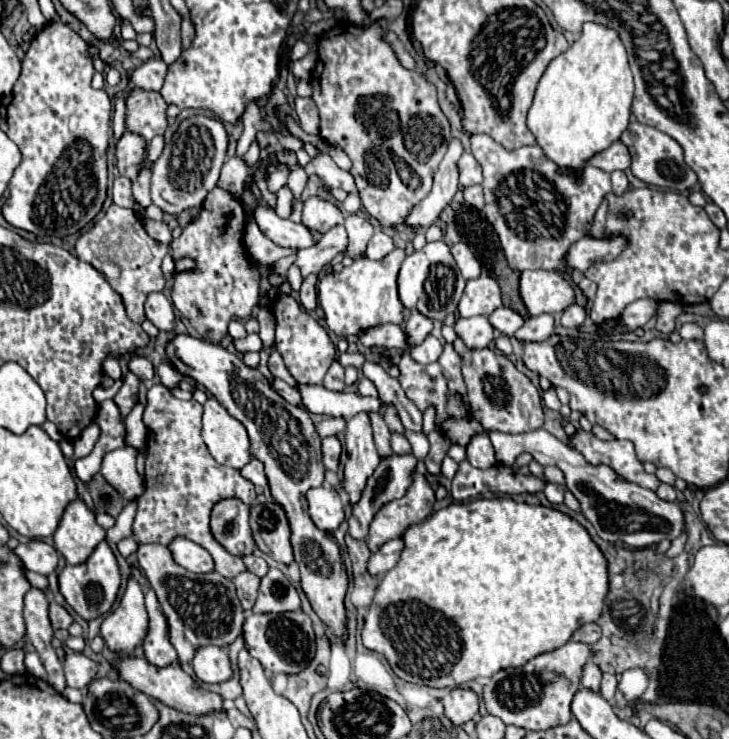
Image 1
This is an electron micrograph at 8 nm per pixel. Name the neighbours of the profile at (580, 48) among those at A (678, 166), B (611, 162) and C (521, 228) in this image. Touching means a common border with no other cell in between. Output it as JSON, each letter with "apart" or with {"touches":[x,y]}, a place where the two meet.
{"A":{"touches":[625,129]},"B":{"touches":[602,151]},"C":{"touches":[557,166]}}

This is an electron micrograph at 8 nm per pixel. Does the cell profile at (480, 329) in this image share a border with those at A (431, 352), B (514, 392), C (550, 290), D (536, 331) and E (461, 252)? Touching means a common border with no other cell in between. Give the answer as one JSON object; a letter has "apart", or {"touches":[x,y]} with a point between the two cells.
{"A":"apart","B":{"touches":[470,347]},"C":"apart","D":"apart","E":"apart"}

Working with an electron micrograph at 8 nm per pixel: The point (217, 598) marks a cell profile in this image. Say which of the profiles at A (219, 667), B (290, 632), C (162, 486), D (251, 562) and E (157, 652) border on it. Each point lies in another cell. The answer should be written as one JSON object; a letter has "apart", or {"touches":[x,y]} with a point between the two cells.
{"A":{"touches":[205,646]},"B":{"touches":[242,624]},"C":{"touches":[154,542]},"D":"apart","E":{"touches":[166,622]}}

